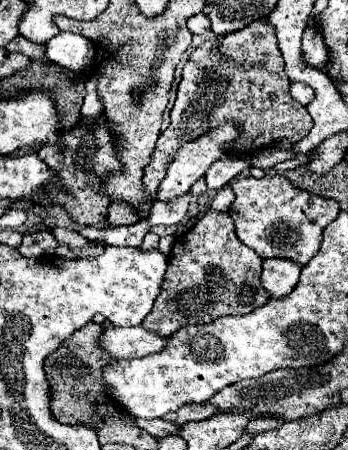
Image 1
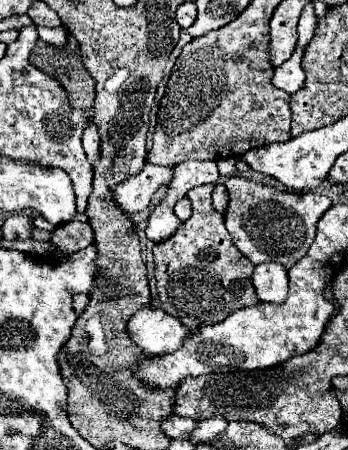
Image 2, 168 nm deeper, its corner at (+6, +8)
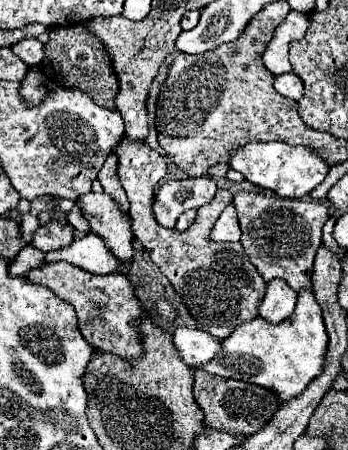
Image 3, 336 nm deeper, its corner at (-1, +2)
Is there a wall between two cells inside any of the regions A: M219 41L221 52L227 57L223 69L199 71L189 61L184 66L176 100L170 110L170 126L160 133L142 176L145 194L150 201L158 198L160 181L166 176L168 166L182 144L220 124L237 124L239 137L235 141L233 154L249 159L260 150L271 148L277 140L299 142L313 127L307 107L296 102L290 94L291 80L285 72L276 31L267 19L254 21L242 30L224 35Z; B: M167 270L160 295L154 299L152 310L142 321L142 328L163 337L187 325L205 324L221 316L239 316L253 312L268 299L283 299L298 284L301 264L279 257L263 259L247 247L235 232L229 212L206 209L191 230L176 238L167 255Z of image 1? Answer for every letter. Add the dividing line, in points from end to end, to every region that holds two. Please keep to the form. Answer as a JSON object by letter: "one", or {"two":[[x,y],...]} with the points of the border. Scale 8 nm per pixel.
{"A":"one","B":{"two":[[263,259],[259,280],[271,296]]}}

